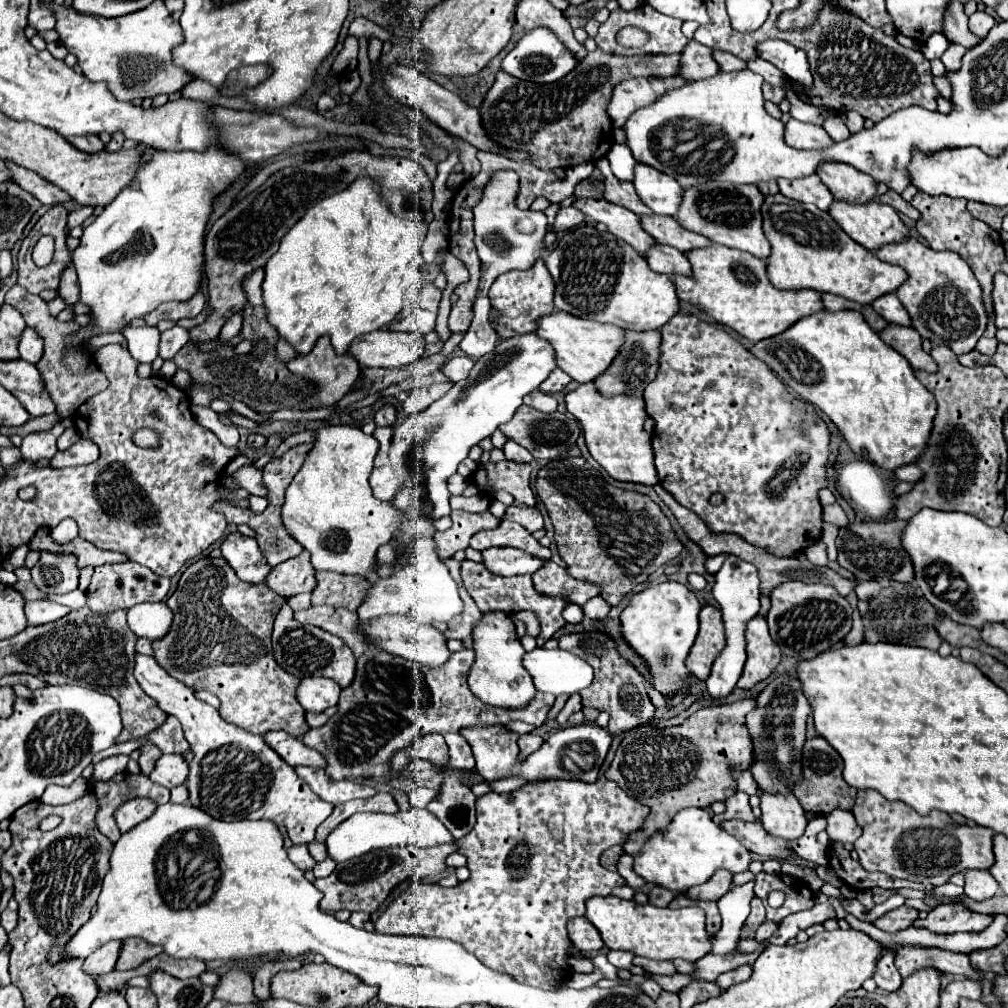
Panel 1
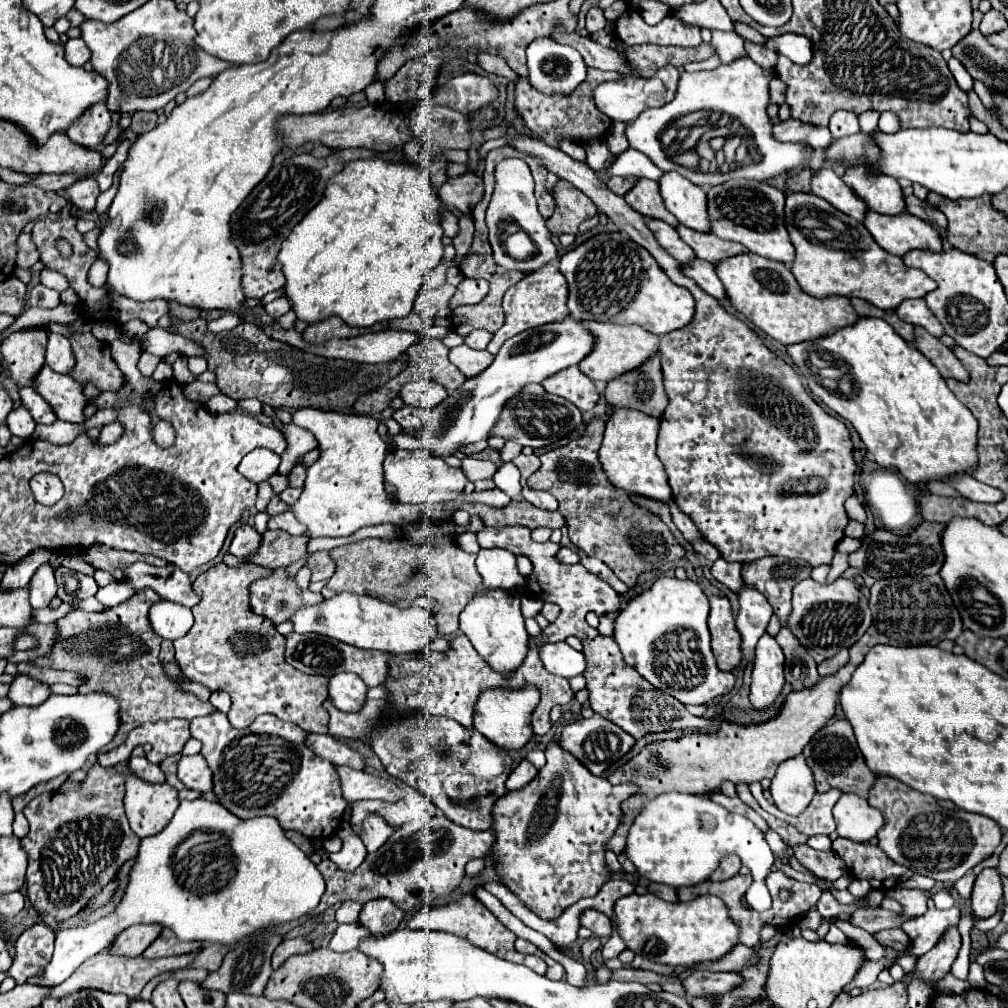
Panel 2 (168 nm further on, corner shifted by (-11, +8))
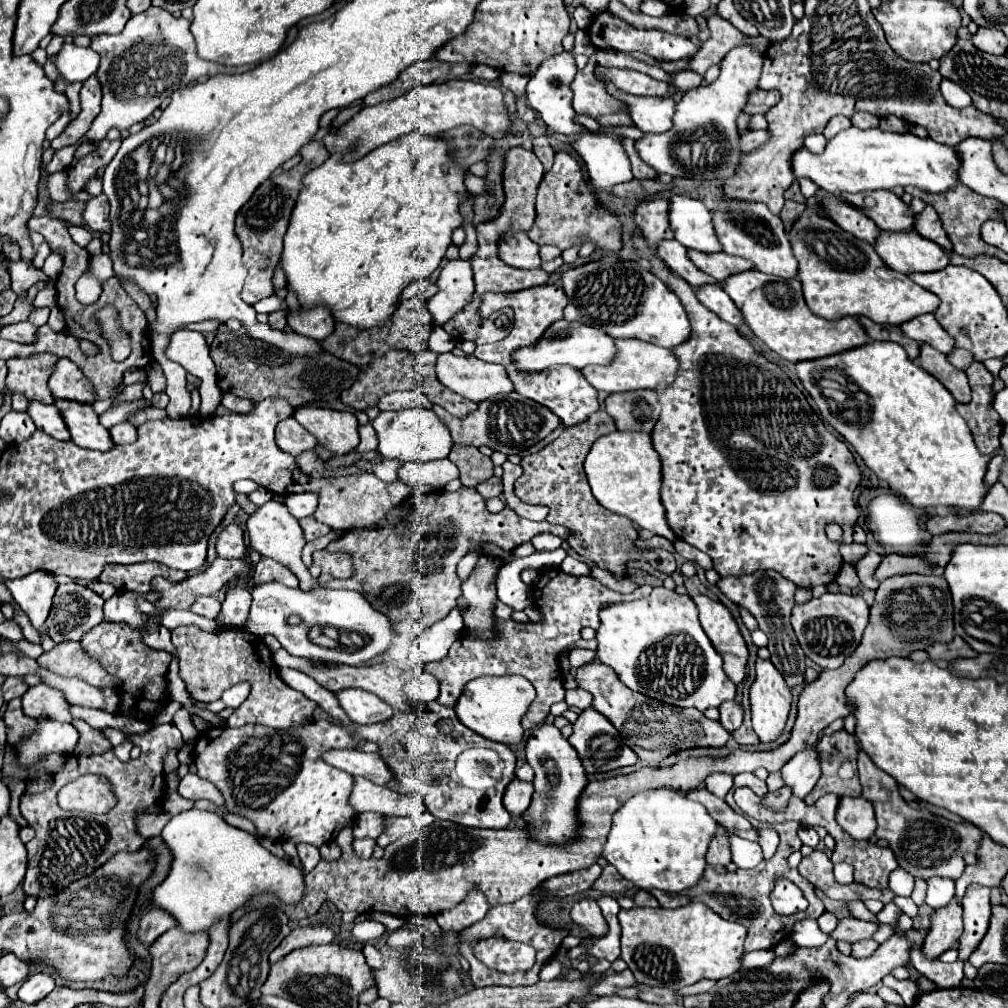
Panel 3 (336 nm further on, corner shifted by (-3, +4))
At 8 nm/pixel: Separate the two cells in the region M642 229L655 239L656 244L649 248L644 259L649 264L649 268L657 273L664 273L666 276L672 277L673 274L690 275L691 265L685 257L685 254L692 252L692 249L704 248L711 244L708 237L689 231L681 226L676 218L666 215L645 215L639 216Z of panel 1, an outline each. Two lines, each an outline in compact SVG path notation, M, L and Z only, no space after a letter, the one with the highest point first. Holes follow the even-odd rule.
M666 215L639 216L642 229L655 239L656 243L673 246L679 252L688 254L692 249L704 248L711 244L708 237L689 231L676 218Z
M656 243L649 248L644 259L654 272L664 273L670 277L673 274L690 275L691 265L687 257L673 246Z

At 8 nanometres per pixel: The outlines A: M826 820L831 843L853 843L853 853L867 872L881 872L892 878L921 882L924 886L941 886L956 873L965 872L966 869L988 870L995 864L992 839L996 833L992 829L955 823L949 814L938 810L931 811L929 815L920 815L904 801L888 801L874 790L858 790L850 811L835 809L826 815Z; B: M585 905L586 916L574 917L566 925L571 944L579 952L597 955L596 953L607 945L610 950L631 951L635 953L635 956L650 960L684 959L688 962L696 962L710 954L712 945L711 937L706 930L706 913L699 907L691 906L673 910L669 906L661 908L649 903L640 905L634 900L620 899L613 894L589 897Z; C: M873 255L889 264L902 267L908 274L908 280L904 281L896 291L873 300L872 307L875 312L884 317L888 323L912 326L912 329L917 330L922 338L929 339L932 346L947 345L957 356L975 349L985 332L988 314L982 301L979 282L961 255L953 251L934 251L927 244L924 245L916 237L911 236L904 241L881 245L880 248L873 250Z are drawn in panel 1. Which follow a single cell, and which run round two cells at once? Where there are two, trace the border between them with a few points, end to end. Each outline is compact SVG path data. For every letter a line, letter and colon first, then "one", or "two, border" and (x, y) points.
A: two, border (850, 809), (855, 822), (861, 830), (854, 844)
B: two, border (586, 915), (586, 918), (596, 929), (605, 944)
C: two, border (894, 291), (894, 294), (910, 317), (911, 325)

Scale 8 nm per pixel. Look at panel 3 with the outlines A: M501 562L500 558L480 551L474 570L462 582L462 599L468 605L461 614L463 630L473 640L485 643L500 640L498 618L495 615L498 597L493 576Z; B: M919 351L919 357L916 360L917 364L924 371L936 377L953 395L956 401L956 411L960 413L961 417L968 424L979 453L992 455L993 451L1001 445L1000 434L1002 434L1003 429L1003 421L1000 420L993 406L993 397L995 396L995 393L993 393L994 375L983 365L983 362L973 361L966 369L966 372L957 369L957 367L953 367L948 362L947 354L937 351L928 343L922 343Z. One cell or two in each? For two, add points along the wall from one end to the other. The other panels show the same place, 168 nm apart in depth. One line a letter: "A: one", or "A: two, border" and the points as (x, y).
A: one
B: two, border (965, 372), (970, 390), (970, 398), (967, 402), (956, 402)

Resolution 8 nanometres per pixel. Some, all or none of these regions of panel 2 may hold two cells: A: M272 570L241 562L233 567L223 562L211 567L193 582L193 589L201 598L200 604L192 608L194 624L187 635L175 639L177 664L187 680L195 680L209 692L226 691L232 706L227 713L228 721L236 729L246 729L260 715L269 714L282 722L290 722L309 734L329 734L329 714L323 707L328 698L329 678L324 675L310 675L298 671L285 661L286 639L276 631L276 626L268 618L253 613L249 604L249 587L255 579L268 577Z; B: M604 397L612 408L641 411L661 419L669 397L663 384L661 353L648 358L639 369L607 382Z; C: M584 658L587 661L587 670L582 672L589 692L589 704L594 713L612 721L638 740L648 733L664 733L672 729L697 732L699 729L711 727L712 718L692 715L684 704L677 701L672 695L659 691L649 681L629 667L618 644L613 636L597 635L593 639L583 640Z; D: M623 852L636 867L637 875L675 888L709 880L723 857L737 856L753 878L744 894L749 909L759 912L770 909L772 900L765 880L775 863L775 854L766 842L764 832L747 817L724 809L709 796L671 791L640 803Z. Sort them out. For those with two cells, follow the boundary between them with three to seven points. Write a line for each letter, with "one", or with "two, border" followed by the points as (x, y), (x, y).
A: one
B: one
C: one
D: one

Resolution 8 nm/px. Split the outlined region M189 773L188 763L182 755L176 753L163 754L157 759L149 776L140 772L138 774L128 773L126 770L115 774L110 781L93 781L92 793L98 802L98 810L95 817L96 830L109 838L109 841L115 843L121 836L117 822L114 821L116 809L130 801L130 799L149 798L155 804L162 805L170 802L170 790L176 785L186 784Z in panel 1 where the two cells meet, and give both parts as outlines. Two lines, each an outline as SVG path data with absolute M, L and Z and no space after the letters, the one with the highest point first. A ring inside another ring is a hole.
M170 753L157 759L148 777L153 783L171 790L176 785L186 784L188 773L188 763L182 755Z
M126 770L115 774L110 781L93 781L92 793L98 802L95 817L96 830L115 843L121 836L114 821L116 809L130 799L149 798L155 804L170 802L170 789L153 783L144 773L128 773Z

